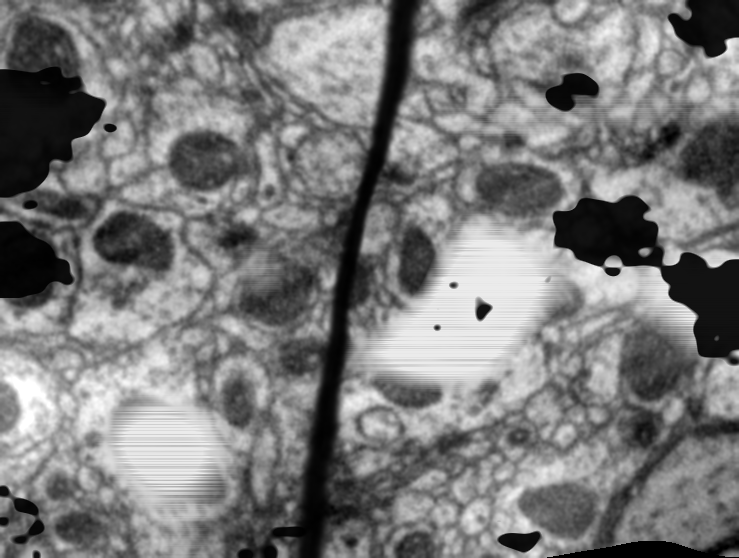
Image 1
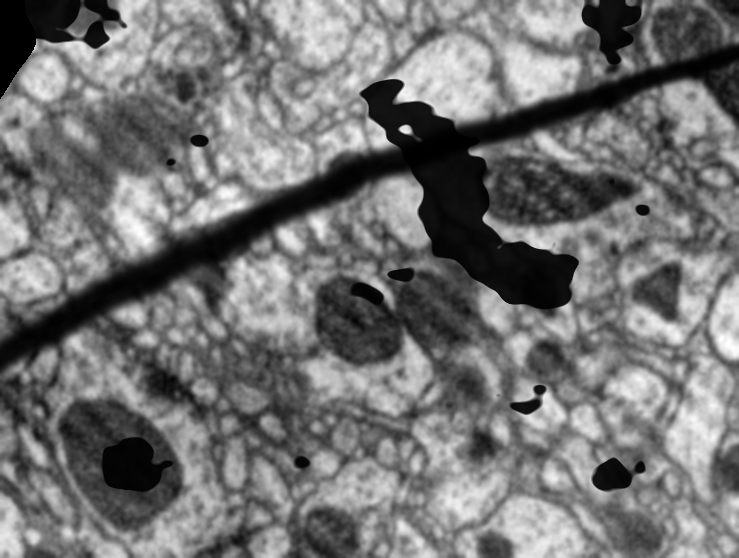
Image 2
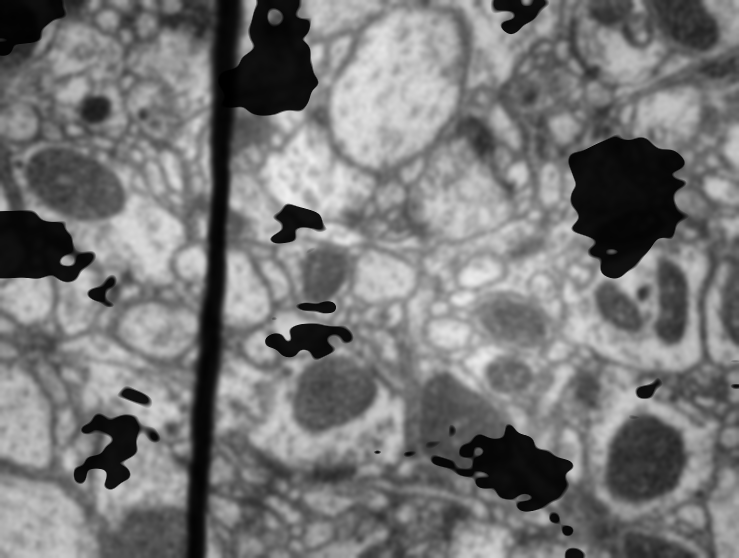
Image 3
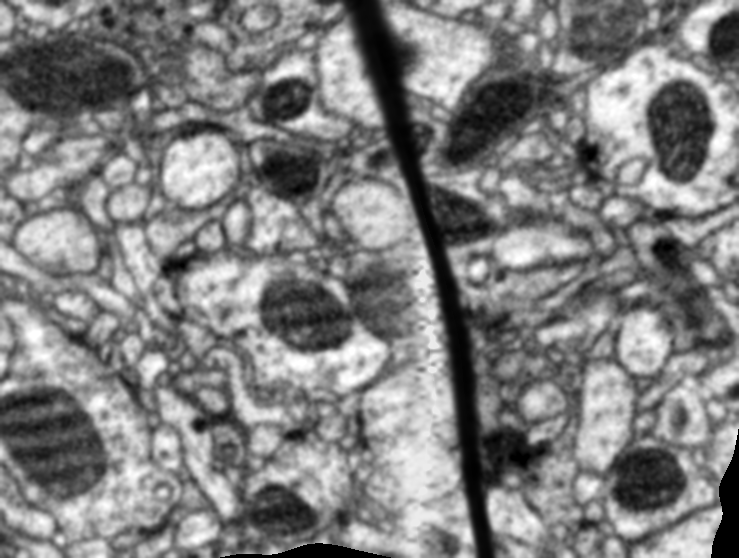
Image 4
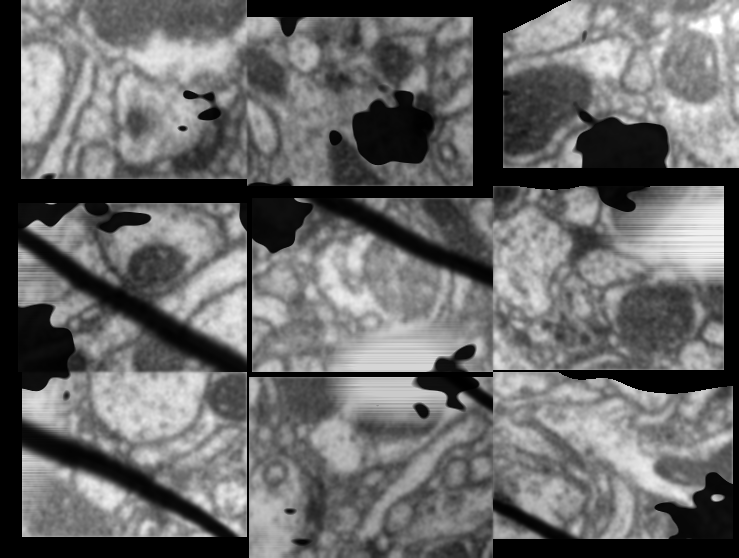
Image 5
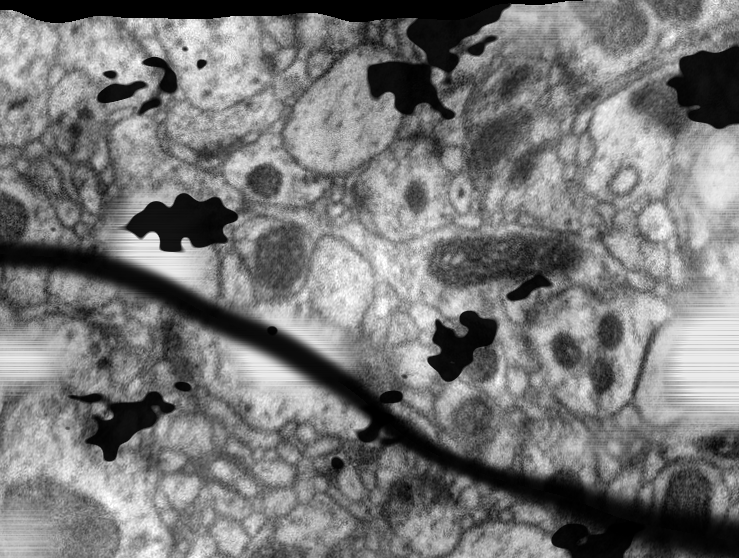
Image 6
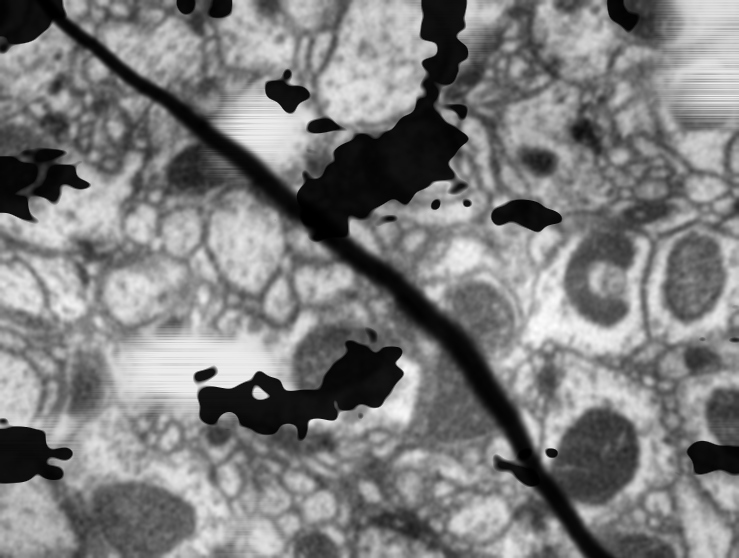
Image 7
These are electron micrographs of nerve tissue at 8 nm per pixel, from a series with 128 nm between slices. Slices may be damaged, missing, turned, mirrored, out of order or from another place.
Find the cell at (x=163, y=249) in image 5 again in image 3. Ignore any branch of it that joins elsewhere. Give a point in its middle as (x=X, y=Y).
(x=156, y=330)

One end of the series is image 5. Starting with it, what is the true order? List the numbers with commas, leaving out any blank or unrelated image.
5, 4, 2, 6, 3, 7, 1

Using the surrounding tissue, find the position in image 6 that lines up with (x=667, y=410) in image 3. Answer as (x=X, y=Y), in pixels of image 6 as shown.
(x=588, y=458)

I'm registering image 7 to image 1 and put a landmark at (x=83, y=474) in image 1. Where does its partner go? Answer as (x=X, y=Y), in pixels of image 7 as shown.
(x=668, y=499)

